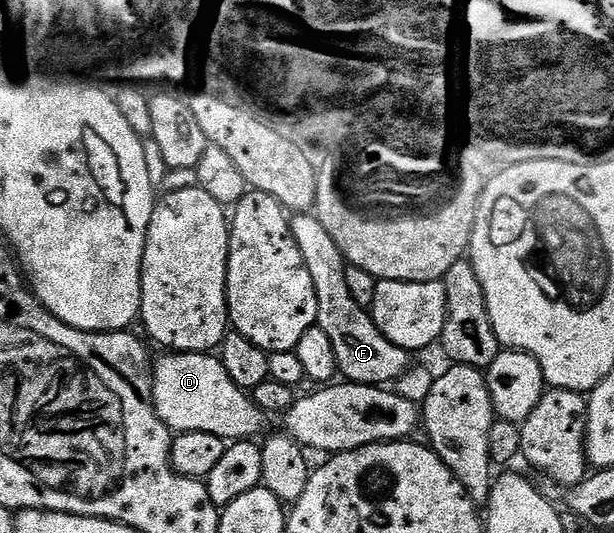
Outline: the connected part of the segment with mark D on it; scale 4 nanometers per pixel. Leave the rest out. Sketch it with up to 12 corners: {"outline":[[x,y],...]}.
{"outline":[[221,359],[153,361],[154,409],[171,433],[257,437],[264,414]]}

